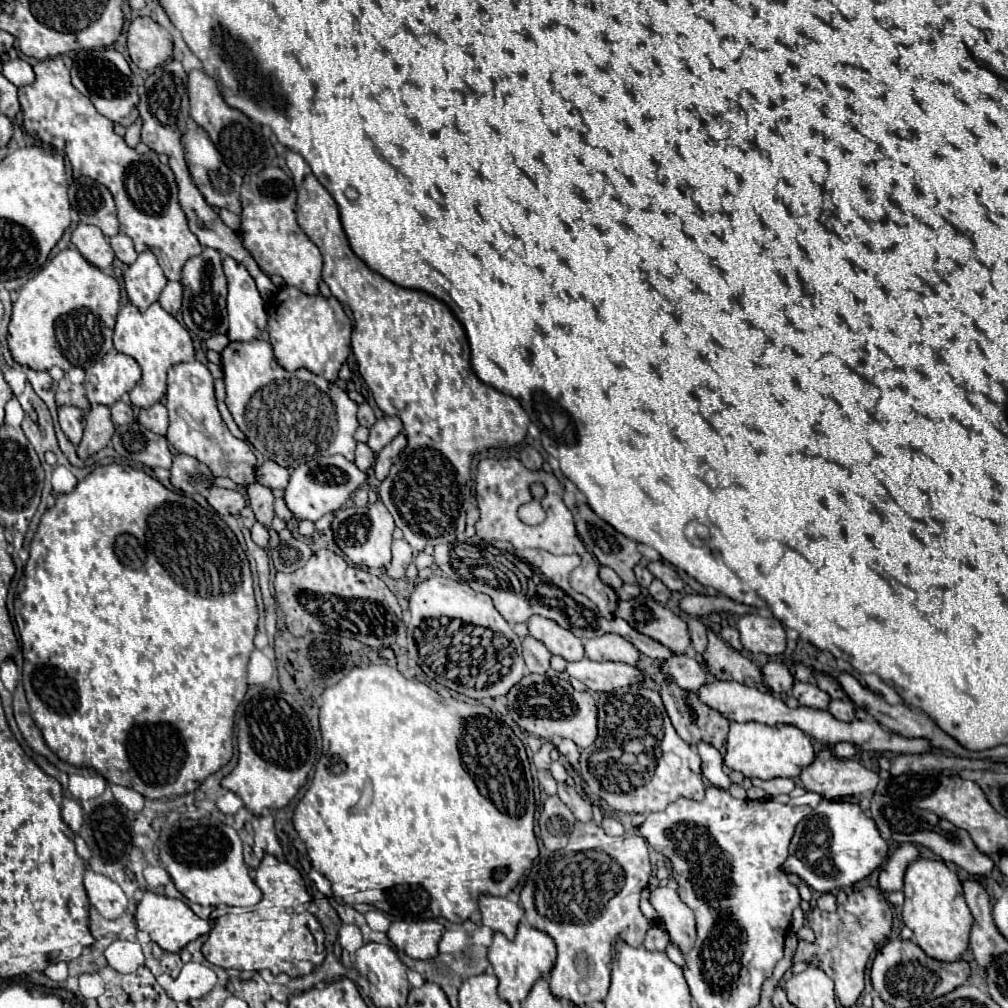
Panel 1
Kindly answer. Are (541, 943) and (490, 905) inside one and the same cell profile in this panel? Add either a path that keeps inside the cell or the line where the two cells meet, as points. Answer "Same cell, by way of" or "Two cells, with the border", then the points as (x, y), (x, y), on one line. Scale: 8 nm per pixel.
Two cells, with the border (494, 932), (503, 933), (508, 939), (513, 939), (516, 936), (519, 922), (524, 920)

